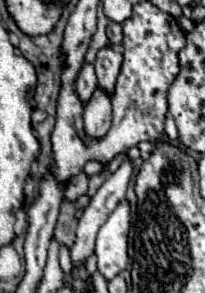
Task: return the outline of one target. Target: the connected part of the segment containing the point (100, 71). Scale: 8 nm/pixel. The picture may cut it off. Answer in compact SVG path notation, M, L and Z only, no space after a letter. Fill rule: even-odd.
M109 43L103 49L99 49L95 59L95 73L99 79L99 87L107 89L107 93L113 93L119 69L121 69L123 55Z

